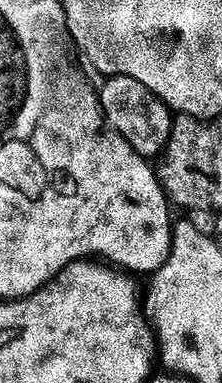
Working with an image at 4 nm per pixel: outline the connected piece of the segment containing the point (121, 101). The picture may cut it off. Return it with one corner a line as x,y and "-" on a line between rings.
130,75
105,76
101,81
104,82
98,85
100,109
108,128
122,135
122,139
126,139
126,143
130,143
138,155
149,159
159,158
168,146
173,110
158,95
154,95
150,87
138,83
138,79
130,79

